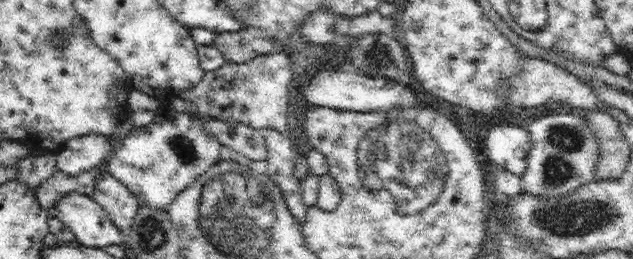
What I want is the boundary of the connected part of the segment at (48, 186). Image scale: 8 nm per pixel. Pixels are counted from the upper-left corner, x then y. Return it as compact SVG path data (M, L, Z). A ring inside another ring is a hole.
M58 171L52 178L48 178L46 182L42 182L34 190L36 201L45 209L54 207L64 194L81 192L84 187L95 184L94 179L95 176L90 171L78 174L78 176L69 176L64 172Z

